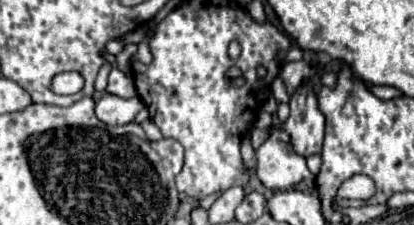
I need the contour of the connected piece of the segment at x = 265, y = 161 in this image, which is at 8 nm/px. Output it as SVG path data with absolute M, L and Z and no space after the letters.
M271 126L269 136L257 150L257 176L265 188L289 190L301 180L309 178L311 172L301 154L291 146L291 136L279 128Z

